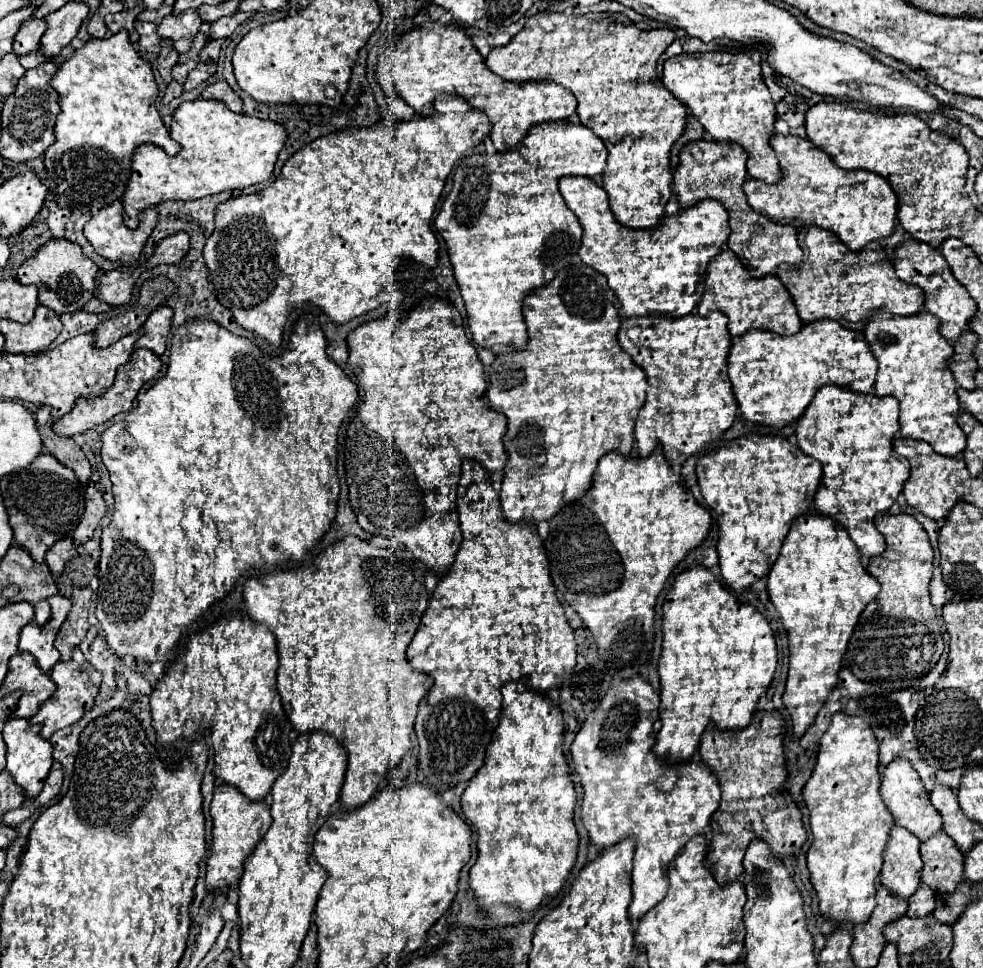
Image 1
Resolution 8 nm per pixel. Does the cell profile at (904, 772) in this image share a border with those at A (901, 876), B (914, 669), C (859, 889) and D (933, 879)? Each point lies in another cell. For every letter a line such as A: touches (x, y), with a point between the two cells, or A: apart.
A: touches (909, 831)
B: apart
C: touches (883, 800)
D: touches (931, 836)

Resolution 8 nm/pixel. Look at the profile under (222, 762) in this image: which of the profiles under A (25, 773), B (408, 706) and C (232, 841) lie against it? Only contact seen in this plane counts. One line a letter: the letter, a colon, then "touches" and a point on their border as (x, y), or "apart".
A: apart
B: touches (276, 672)
C: touches (240, 791)

